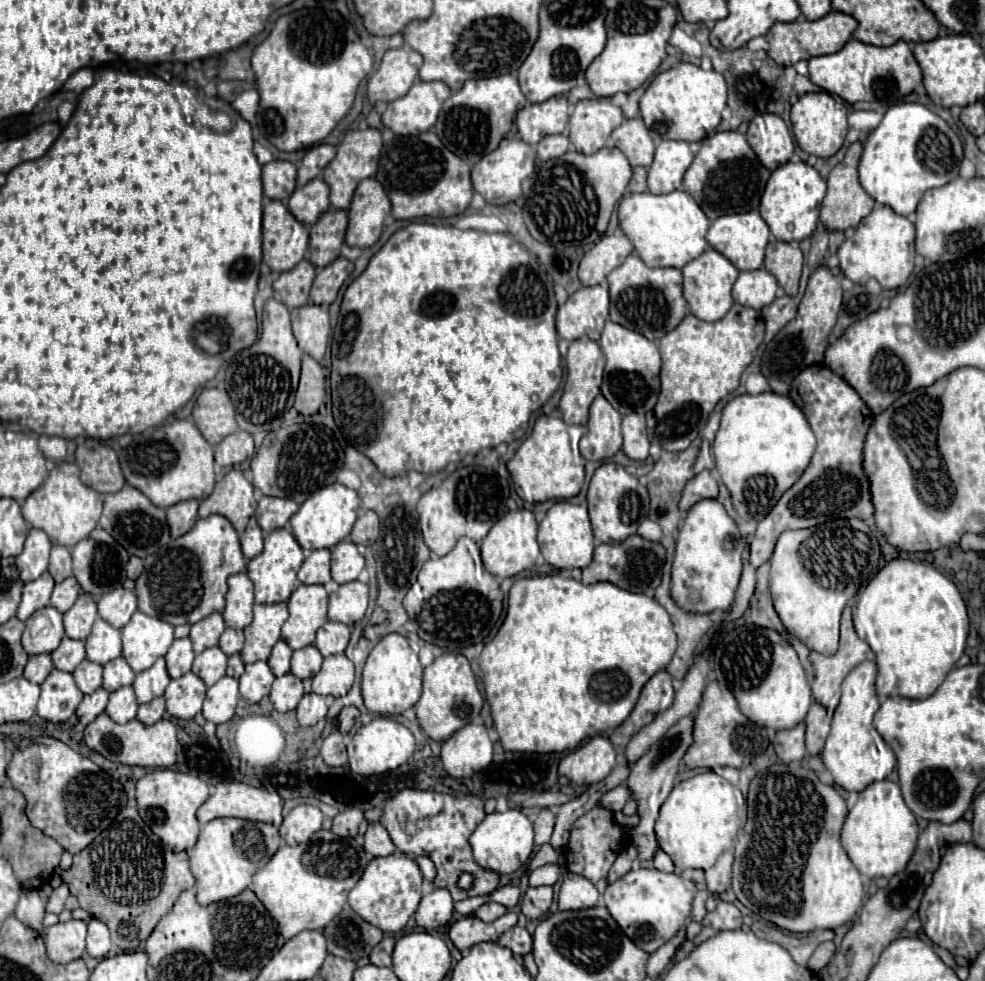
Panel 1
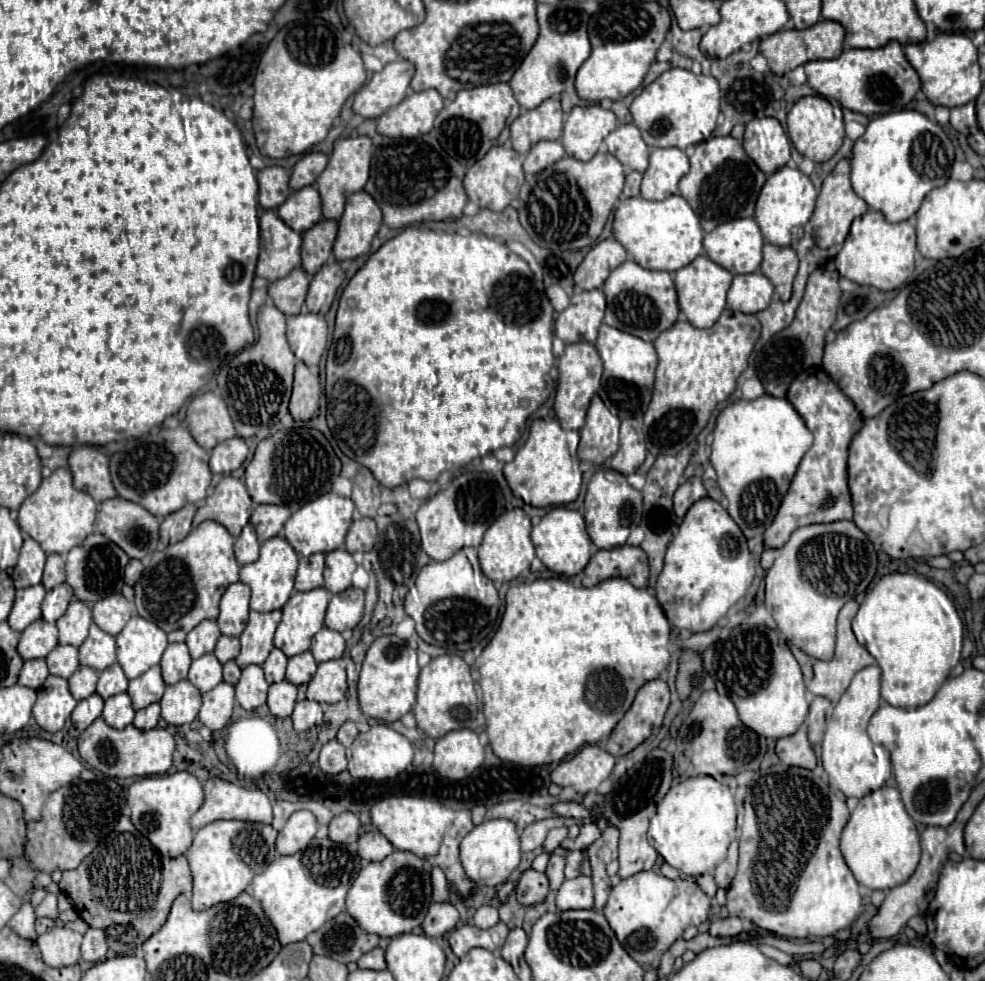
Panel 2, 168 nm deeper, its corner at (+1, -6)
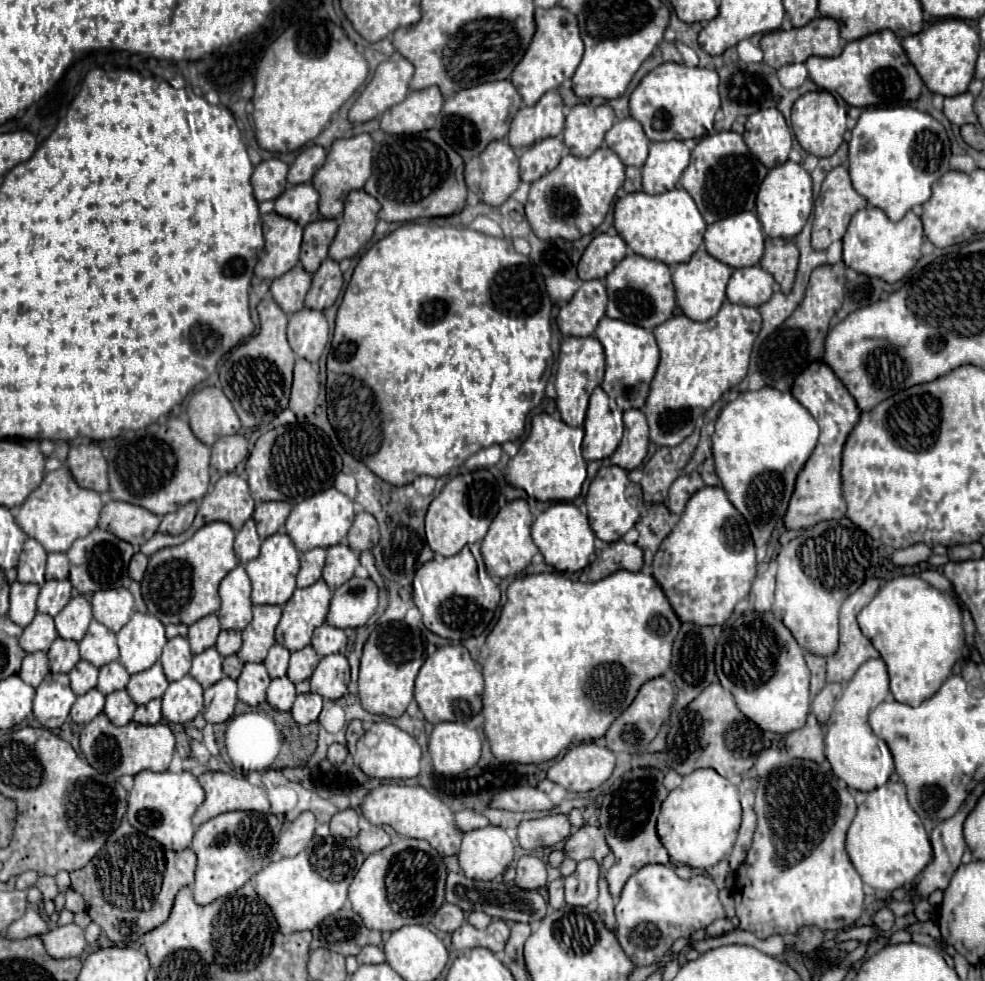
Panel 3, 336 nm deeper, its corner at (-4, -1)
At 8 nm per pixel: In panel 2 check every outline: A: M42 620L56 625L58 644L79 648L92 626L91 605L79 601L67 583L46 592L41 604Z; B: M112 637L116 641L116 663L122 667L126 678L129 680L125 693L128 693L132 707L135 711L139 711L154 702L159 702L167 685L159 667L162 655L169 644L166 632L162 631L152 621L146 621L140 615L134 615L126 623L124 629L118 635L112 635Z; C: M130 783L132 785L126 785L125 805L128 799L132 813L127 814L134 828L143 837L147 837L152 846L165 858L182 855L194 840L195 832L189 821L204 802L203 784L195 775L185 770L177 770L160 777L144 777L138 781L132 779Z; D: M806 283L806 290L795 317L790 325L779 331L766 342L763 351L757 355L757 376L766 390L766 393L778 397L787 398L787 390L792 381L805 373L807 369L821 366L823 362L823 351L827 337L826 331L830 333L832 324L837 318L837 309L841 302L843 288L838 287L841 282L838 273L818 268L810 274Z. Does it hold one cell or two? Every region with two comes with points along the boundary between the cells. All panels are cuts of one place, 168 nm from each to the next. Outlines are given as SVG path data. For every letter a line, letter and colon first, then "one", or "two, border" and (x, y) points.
A: two, border (74, 597), (65, 610), (55, 623)
B: two, border (158, 665), (150, 666), (142, 674), (129, 680)
C: one
D: one

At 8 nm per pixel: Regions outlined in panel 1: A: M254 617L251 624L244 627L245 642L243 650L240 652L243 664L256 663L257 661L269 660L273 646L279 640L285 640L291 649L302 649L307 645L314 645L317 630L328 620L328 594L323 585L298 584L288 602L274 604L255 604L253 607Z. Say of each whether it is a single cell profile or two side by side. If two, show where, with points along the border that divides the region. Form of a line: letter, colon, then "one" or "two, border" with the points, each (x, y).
A: two, border (288, 602), (288, 617), (280, 628), (282, 639)

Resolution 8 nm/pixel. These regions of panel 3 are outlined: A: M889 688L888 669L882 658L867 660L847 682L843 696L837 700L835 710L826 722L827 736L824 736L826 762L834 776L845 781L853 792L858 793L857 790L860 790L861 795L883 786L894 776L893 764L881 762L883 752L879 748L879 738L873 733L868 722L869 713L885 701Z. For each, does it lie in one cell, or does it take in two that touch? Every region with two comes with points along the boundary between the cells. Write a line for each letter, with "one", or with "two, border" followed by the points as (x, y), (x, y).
A: one

